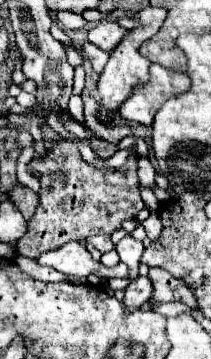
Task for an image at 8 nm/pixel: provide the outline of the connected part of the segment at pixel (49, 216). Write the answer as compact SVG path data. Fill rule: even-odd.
M62 140L54 150L44 156L44 164L40 164L40 204L36 214L28 222L28 232L18 240L18 254L26 258L38 258L42 252L56 250L66 242L72 240L86 240L94 234L112 234L114 230L122 228L124 220L136 218L136 214L144 208L140 198L140 184L138 184L138 158L136 150L124 168L110 170L110 168L94 168L80 158L78 148ZM56 172L64 174L62 180Z

